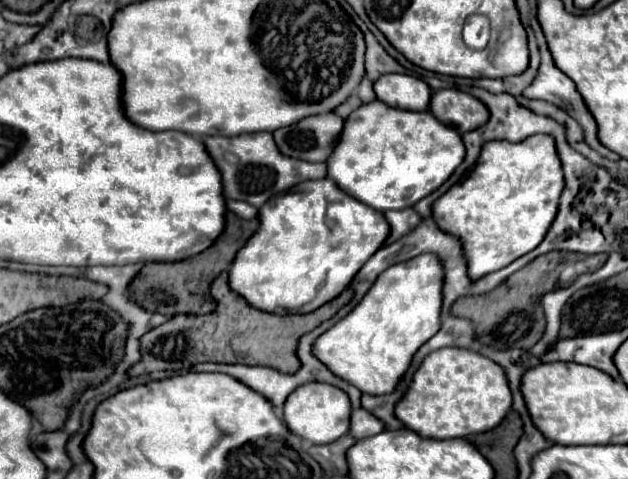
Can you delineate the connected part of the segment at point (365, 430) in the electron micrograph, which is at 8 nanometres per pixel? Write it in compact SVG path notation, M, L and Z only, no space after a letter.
M356 409L352 411L352 417L350 417L350 431L348 435L352 439L364 439L364 437L372 437L372 435L378 435L380 431L384 429L384 423L380 419L376 419L374 415L370 415L368 411L364 409Z

